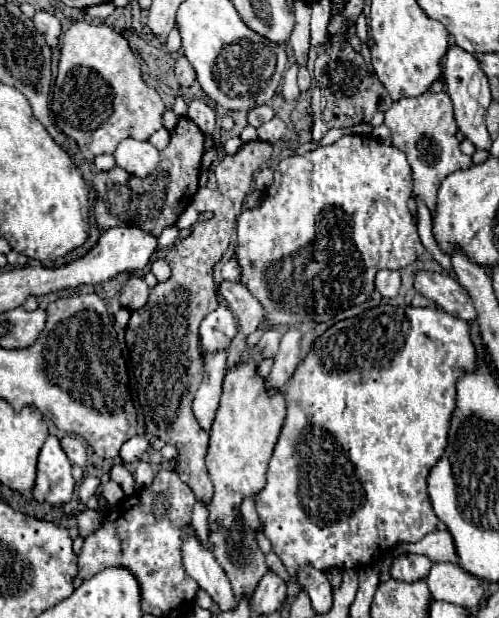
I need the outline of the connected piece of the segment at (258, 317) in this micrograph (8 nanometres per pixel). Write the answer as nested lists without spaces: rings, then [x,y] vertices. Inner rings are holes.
[[[223,282],[219,286],[219,290],[221,290],[221,296],[225,298],[227,306],[231,308],[233,316],[237,318],[239,328],[245,336],[255,332],[255,328],[259,328],[267,320],[267,312],[263,308],[263,304],[243,284]]]

